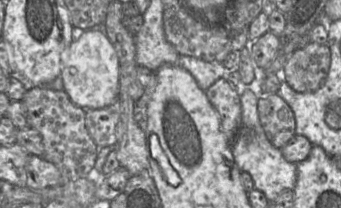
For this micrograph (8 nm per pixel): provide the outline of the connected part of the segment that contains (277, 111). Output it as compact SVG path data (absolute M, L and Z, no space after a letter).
M261 93L258 115L267 138L276 148L282 149L296 134L294 113L278 93Z

